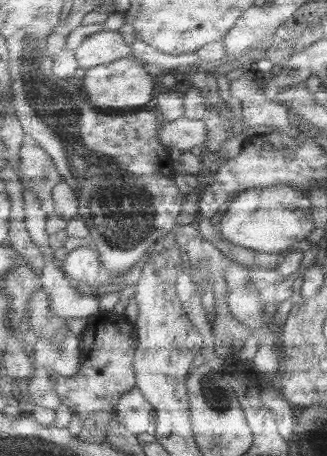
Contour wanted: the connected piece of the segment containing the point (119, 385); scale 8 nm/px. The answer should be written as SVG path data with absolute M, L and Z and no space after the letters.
M100 312L102 322L112 322L112 326L102 330L96 322L90 322L90 326L82 334L82 366L76 372L64 372L62 378L54 382L54 390L58 392L58 398L64 406L68 406L70 412L78 414L82 418L84 430L110 430L112 420L118 414L118 404L124 394L128 394L138 384L136 374L136 352L138 352L138 334L136 326L132 326L124 314L112 312Z

